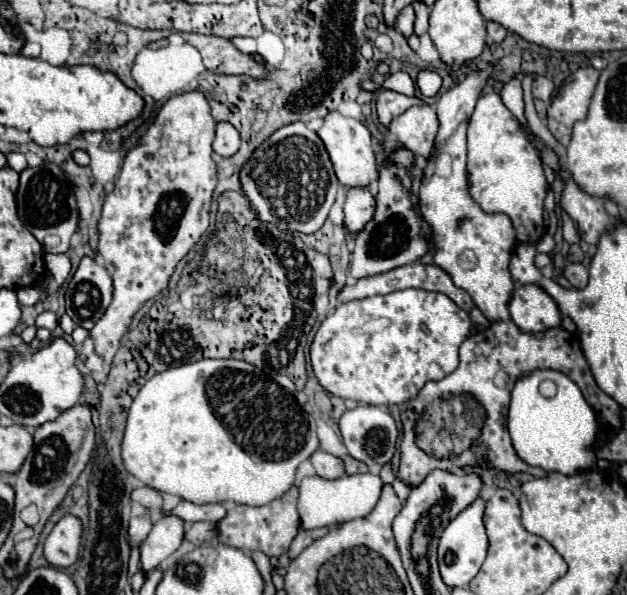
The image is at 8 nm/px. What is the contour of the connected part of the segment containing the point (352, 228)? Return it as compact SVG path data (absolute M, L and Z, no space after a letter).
M351 188L345 202L345 226L351 234L361 232L369 220L373 220L375 198L367 188Z

